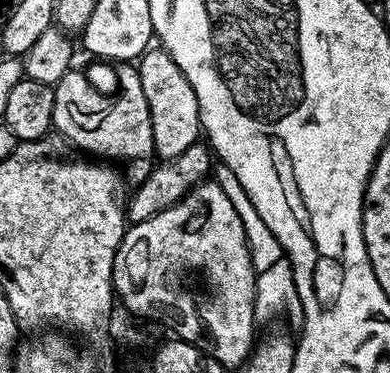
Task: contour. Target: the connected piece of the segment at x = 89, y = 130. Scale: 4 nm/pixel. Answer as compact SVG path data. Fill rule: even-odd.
M124 63L117 69L119 69L118 94L115 97L109 97L108 94L101 93L82 73L76 73L76 71L65 73L52 86L54 91L53 128L65 137L74 146L75 150L81 151L83 154L93 155L98 159L109 159L111 162L130 161L126 165L126 173L131 177L131 182L137 183L143 181L149 175L152 168L152 161L149 161L149 157L153 158L155 156L152 119L148 111L148 99L144 99L144 87L140 87L140 75L137 68L133 64Z

